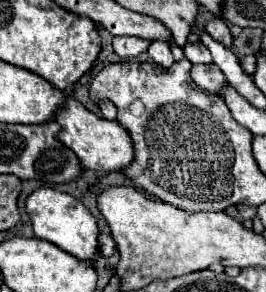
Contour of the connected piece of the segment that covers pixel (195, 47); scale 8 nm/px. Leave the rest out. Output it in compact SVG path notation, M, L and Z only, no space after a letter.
M188 43L188 45L184 47L184 55L186 55L192 63L204 63L204 65L212 63L212 55L210 55L210 51L208 51L202 43Z

